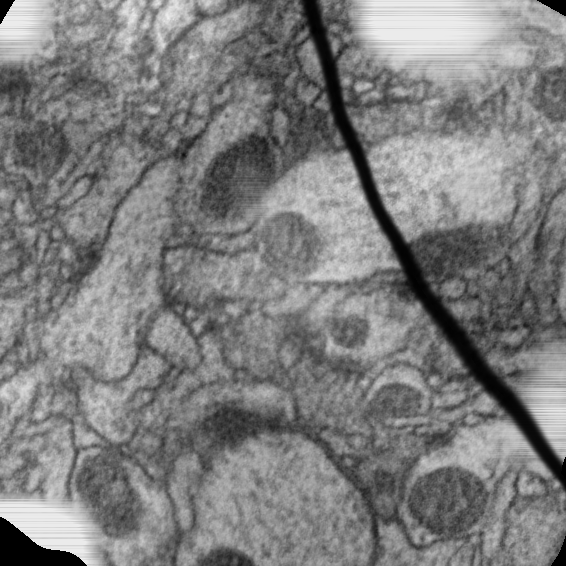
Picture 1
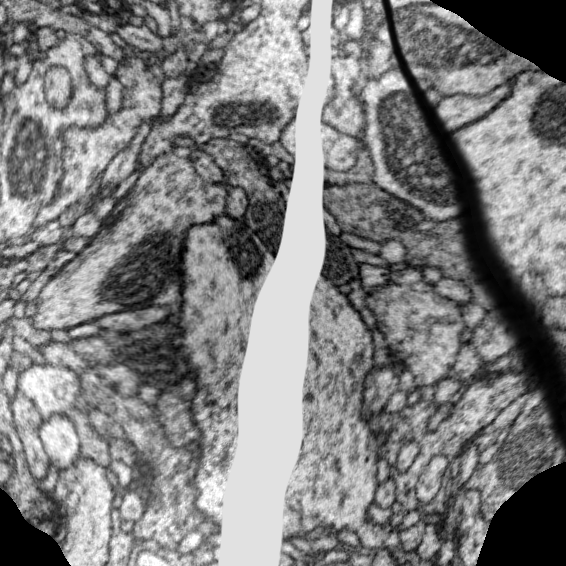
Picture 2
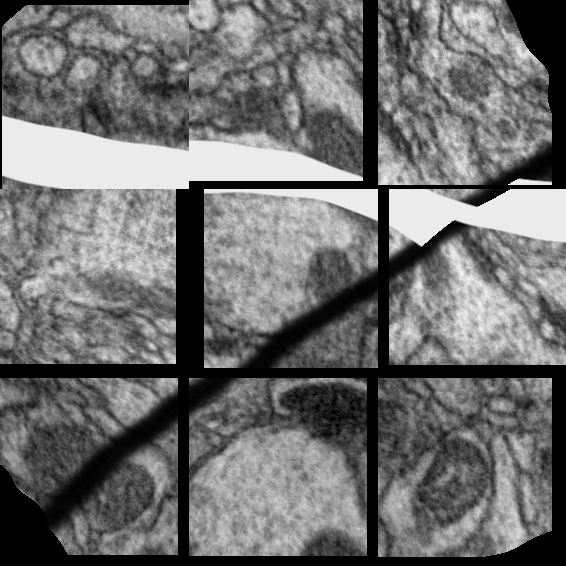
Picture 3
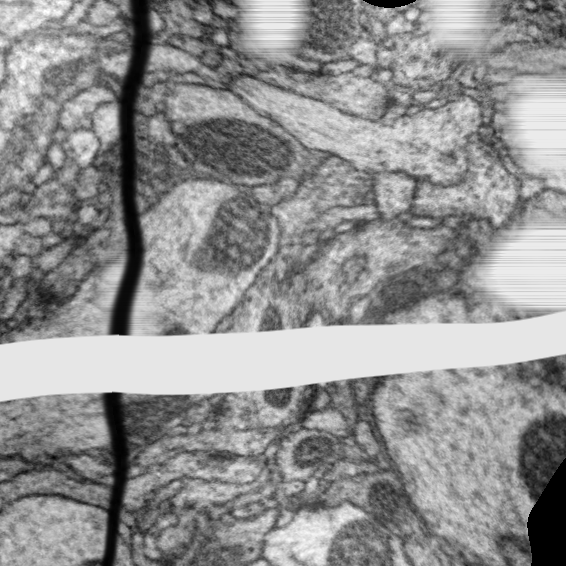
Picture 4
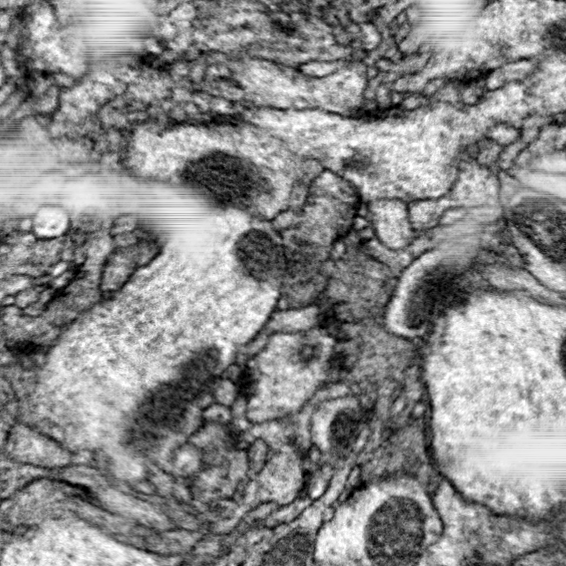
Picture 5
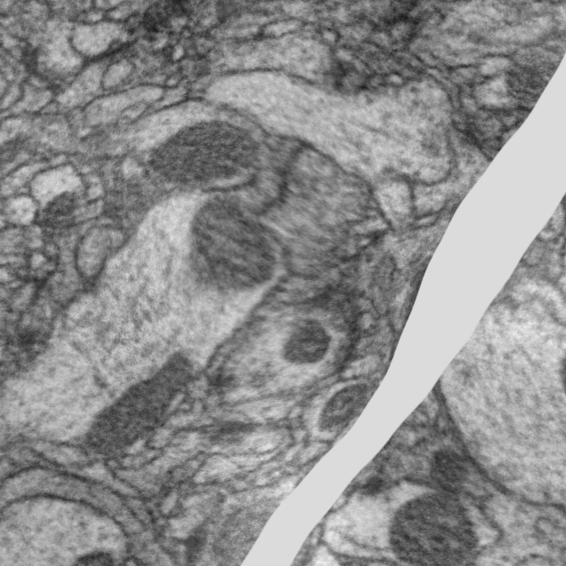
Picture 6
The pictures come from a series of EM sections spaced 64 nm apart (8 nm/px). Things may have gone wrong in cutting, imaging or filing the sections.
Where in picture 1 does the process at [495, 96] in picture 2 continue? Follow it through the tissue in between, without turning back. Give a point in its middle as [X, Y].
[187, 467]

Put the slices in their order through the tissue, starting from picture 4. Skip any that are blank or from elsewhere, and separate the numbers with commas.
4, 6, 1, 5, 3, 2

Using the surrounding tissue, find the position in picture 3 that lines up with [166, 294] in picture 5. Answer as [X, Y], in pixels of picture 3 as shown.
[230, 223]

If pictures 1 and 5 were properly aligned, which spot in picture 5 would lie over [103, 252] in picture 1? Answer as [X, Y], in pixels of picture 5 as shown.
[360, 122]

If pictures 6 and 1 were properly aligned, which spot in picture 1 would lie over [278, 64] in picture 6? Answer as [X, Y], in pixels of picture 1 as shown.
[111, 205]

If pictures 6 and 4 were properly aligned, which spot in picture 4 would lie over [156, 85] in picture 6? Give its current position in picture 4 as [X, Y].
[189, 55]

